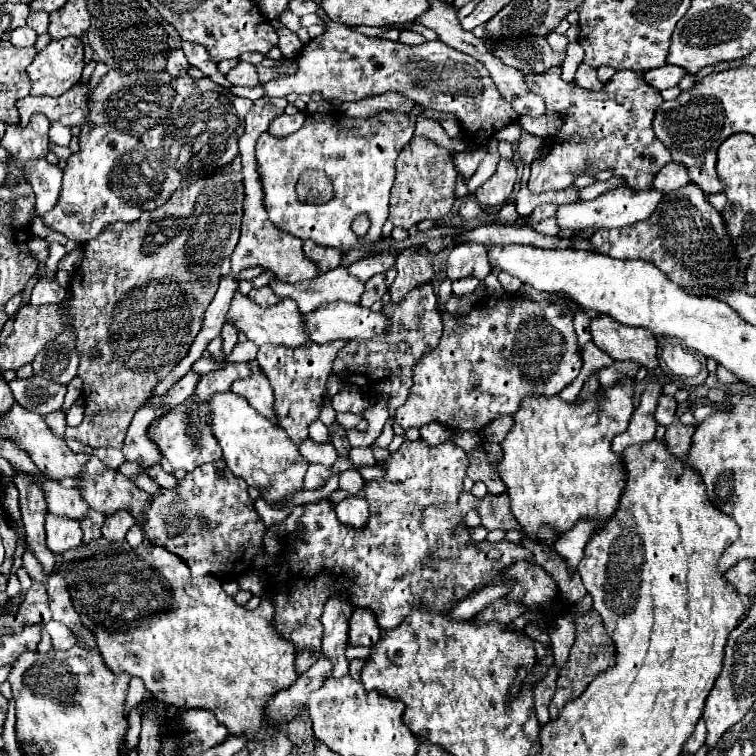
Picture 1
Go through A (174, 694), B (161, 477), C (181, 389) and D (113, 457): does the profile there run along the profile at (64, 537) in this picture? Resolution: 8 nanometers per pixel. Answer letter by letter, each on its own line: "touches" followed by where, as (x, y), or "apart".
A: touches (68, 550)
B: apart
C: apart
D: apart

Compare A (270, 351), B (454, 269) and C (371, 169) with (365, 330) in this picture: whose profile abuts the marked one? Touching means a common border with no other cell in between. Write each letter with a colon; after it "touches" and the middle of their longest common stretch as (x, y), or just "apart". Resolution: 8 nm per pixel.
A: touches (326, 343)
B: apart
C: apart

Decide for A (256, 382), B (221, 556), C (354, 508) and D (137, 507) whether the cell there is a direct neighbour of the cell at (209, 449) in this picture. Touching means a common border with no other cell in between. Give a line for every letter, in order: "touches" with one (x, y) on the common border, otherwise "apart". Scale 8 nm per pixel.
A: touches (242, 378)
B: touches (203, 464)
C: apart
D: apart

